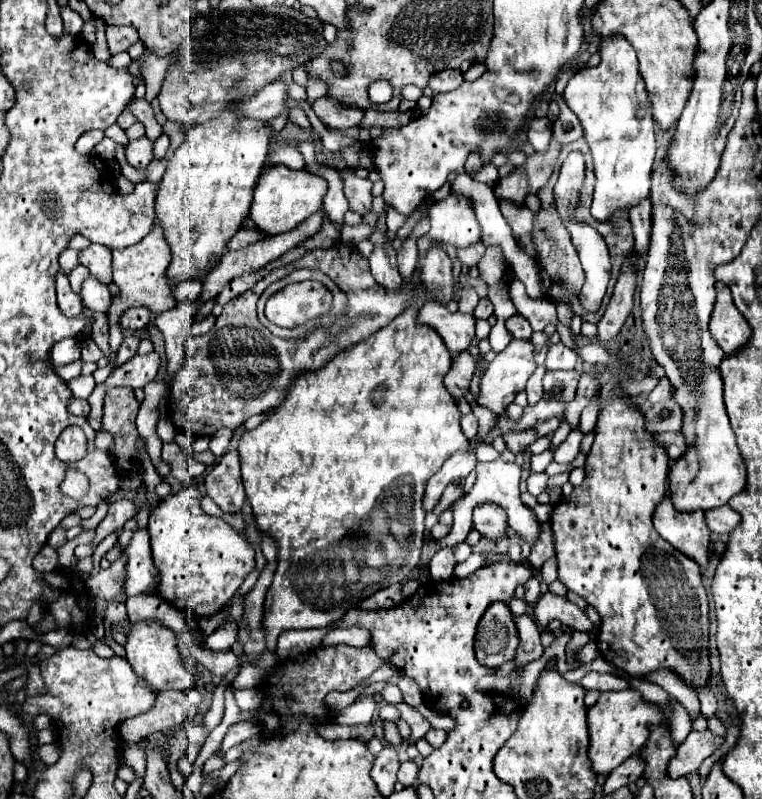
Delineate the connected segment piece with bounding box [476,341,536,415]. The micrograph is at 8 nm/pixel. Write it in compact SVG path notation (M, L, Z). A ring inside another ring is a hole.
M512 341L504 351L500 351L494 357L494 361L484 371L482 385L480 385L480 391L476 395L476 403L478 405L492 403L494 415L504 413L506 407L514 401L516 393L526 387L526 381L534 373L534 369L536 369L536 363L534 363L534 355L532 355L532 343L530 341Z

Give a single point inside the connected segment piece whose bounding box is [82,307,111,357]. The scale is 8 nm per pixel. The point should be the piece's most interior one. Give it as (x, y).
(100, 333)

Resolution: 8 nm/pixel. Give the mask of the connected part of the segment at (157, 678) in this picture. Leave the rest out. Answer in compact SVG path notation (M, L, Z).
M146 621L146 623L130 623L130 631L126 635L126 659L132 665L134 673L146 681L146 685L154 693L178 689L178 691L188 691L188 687L194 687L194 677L186 671L186 667L180 661L178 649L176 649L176 635L168 627L162 627L156 621Z

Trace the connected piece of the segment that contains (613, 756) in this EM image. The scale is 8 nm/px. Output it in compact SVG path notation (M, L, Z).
M626 689L616 691L612 697L602 697L588 709L588 735L590 735L590 747L588 747L588 759L592 765L592 771L598 775L608 775L614 767L624 763L628 757L632 757L636 751L640 751L648 741L648 727L646 723L662 723L662 711L654 707L652 703L644 703L640 699L638 691Z

